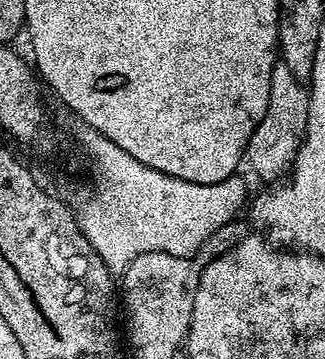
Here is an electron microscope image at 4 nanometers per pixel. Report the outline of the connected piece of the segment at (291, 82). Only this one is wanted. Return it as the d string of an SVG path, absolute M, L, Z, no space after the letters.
M274 63L271 70L271 98L267 98L267 114L263 114L263 122L255 126L255 134L247 142L245 160L247 168L257 172L265 182L277 182L292 169L293 160L305 139L307 122L309 121L309 89L302 81L291 74L285 64Z

